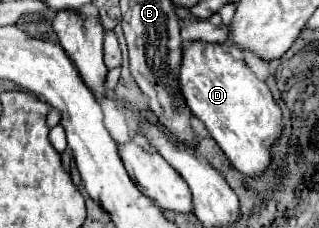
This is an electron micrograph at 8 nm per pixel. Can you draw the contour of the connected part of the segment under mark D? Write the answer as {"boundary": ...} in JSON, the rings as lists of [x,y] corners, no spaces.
{"boundary":[[[193,41],[183,49],[183,61],[181,61],[181,75],[179,75],[181,91],[185,101],[189,103],[189,109],[197,119],[203,121],[207,127],[209,135],[217,141],[217,145],[223,149],[231,165],[243,173],[245,177],[261,177],[263,171],[271,165],[273,161],[273,145],[283,133],[283,123],[281,123],[281,109],[273,101],[269,87],[259,81],[249,65],[243,61],[235,61],[221,45],[203,45],[201,41]]]}

